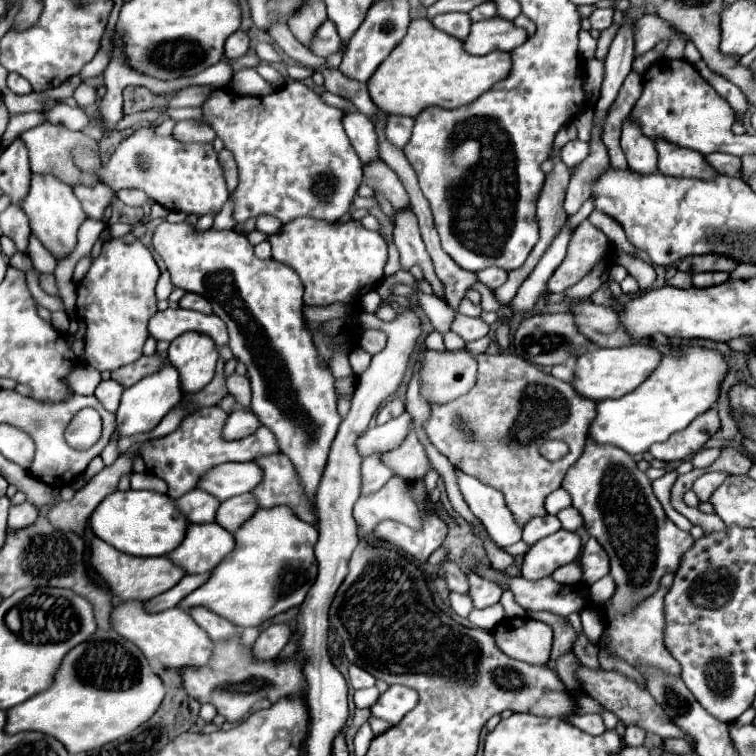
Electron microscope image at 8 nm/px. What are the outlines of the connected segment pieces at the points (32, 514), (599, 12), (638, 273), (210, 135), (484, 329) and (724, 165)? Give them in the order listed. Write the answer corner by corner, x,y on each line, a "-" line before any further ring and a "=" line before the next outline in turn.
24,502
20,506
12,506
10,508
10,530
18,530
18,528
26,528
30,524
34,524
38,520
38,508
34,508
32,504
=
596,8
588,20
590,20
592,28
596,28
596,30
602,32
602,30
606,30
606,28
612,26
612,14
614,14
612,8
=
618,252
616,258
614,258
614,262
618,262
618,264
622,264
622,266
628,268
628,274
636,278
640,290
648,290
654,284
654,280
656,280
656,272
654,272
652,264
646,264
646,262
642,262
636,256
628,256
628,254
=
184,120
184,122
176,122
172,136
186,144
188,142
198,142
198,144
208,142
210,144
210,142
214,142
216,133
208,124
202,124
195,120
=
456,314
456,320
452,322
452,332
460,334
466,342
478,340
488,334
488,324
482,318
468,318
462,314
=
715,152
706,155
705,158
718,173
730,177
737,176
742,166
741,158
725,153

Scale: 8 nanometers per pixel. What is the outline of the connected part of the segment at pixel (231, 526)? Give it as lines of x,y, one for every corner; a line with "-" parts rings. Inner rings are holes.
250,494
234,496
218,506
216,524
226,528
228,532
236,532
254,514
256,508
258,508
258,504
254,502
254,498

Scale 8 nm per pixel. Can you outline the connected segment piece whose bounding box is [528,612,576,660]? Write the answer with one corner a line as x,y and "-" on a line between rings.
528,612
528,616
552,626
552,630
554,630
554,644
552,644
552,656
550,656
552,660
556,660
560,654
564,654
572,648
572,644
576,640
576,632
572,630
568,618
562,618
562,616
550,614
550,612

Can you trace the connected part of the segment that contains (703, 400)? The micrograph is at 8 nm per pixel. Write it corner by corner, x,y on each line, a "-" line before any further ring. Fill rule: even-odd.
656,334
654,340
670,344
680,352
680,358
666,356
636,390
616,400
600,400
596,404
596,418
590,424
588,436
596,444
614,444
628,454
644,454
652,444
668,440
674,432
684,430
698,414
712,408
718,398
720,382
728,372
722,354
698,346
674,345
669,339

